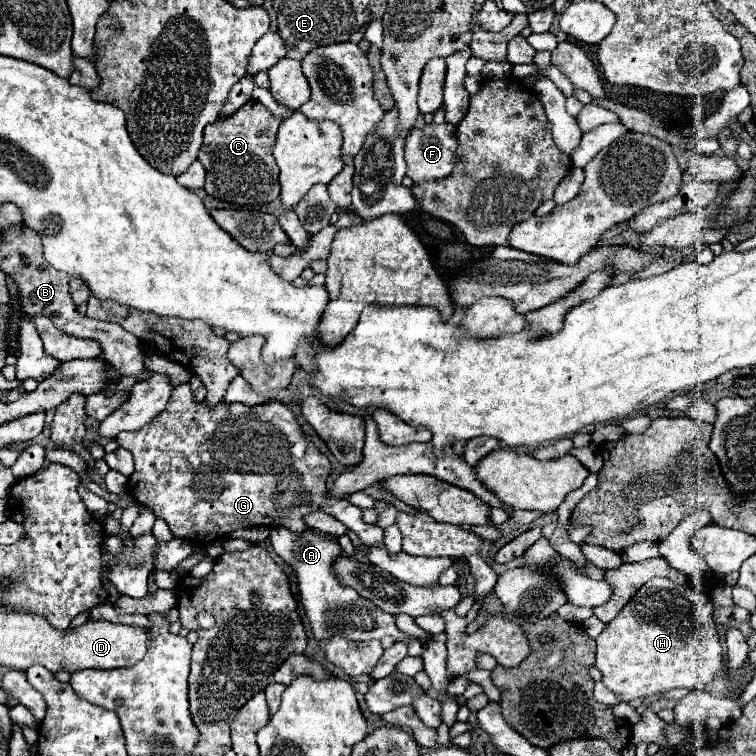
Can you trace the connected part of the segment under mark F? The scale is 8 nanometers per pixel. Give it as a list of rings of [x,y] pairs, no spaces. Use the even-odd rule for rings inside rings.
[[[423,124],[415,126],[405,144],[407,176],[413,182],[439,180],[453,172],[455,166],[455,138],[453,124]]]

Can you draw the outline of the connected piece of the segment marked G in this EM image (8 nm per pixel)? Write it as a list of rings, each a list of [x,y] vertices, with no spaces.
[[[181,384],[181,386],[173,388],[171,400],[169,400],[167,408],[165,408],[159,416],[155,416],[149,424],[145,424],[143,428],[139,428],[139,430],[135,430],[135,432],[121,432],[121,434],[117,436],[117,442],[119,442],[125,450],[129,450],[129,452],[133,454],[133,458],[135,458],[135,472],[133,472],[133,476],[131,476],[129,482],[127,482],[127,494],[131,494],[139,504],[149,506],[149,508],[155,512],[157,518],[163,518],[163,520],[167,522],[167,526],[171,528],[171,532],[173,532],[177,538],[189,540],[191,544],[197,544],[197,542],[199,542],[199,544],[205,546],[205,544],[211,544],[211,542],[215,542],[215,540],[221,540],[225,534],[229,534],[229,532],[233,532],[233,530],[237,530],[237,528],[251,528],[251,526],[267,526],[267,528],[285,526],[285,528],[291,528],[295,534],[299,534],[299,532],[305,532],[305,530],[309,528],[309,526],[305,524],[303,516],[315,512],[315,508],[323,508],[323,512],[329,512],[335,520],[343,522],[349,530],[353,530],[353,532],[361,538],[363,544],[375,546],[375,544],[381,544],[381,542],[383,542],[383,530],[381,530],[379,526],[365,524],[365,522],[363,522],[363,510],[361,510],[359,506],[351,504],[349,498],[327,498],[327,494],[325,494],[325,480],[327,480],[327,476],[331,474],[331,462],[327,460],[327,456],[323,456],[323,454],[315,448],[315,444],[313,444],[311,440],[307,440],[307,436],[305,436],[305,432],[303,432],[297,416],[295,416],[285,404],[281,404],[281,402],[267,402],[267,404],[261,404],[261,406],[245,406],[245,404],[239,404],[239,402],[227,406],[227,404],[221,402],[219,406],[215,406],[215,408],[209,410],[209,408],[205,408],[203,404],[195,404],[189,384]]]

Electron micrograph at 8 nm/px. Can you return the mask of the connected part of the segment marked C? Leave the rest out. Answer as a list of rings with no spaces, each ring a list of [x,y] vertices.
[[[251,100],[231,118],[209,124],[199,150],[199,162],[206,170],[205,192],[217,200],[239,206],[263,206],[273,202],[279,196],[279,168],[271,150],[281,122],[283,118],[273,116],[261,102]]]

